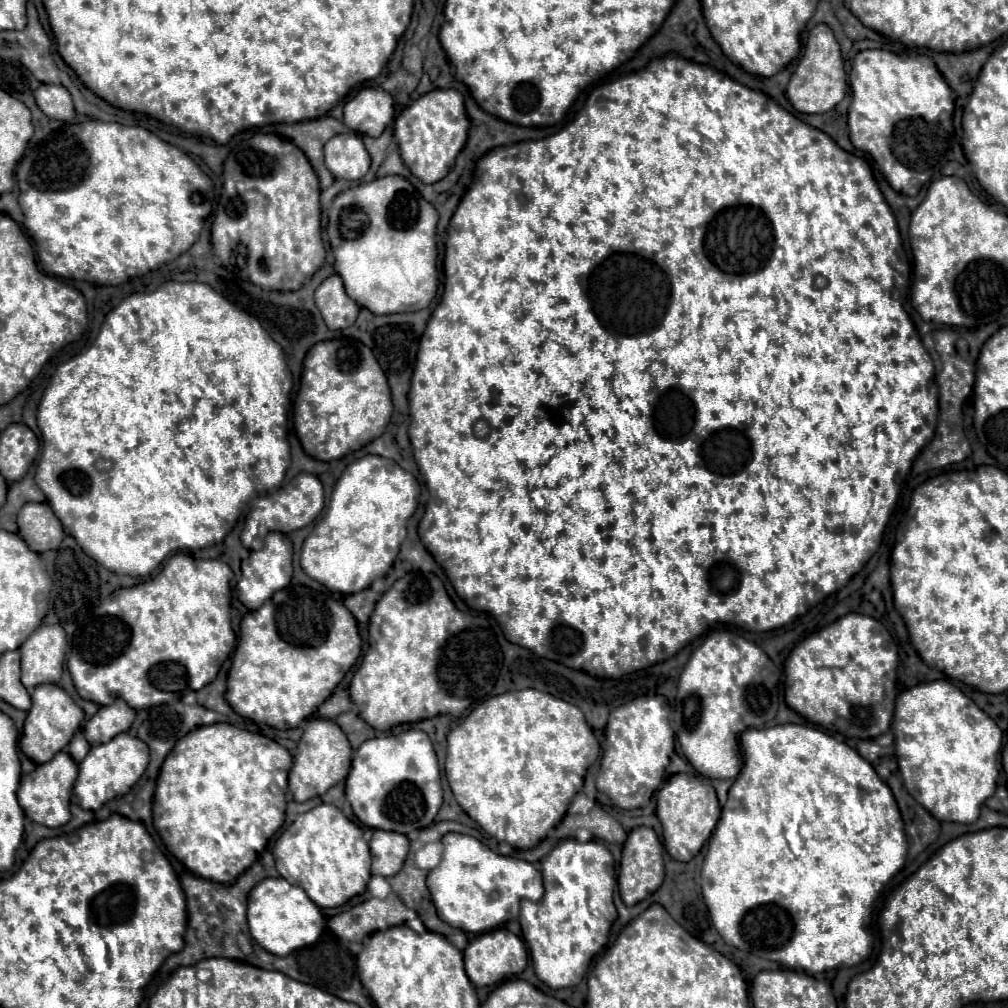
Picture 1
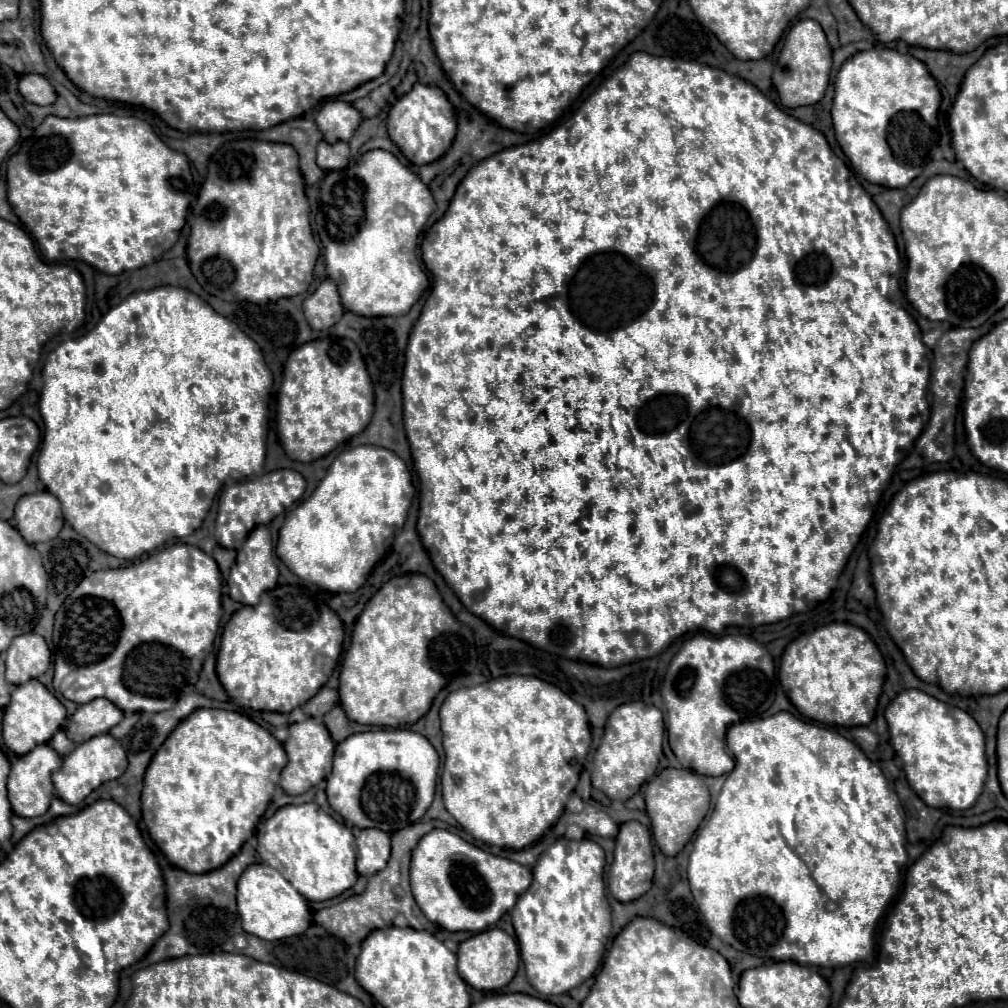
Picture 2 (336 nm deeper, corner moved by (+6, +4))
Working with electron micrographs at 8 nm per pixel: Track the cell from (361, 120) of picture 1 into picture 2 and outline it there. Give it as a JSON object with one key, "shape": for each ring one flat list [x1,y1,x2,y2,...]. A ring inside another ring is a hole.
{"shape":[[325,101,315,115,317,129,323,133,327,143,349,141,361,121,361,113,345,101]]}

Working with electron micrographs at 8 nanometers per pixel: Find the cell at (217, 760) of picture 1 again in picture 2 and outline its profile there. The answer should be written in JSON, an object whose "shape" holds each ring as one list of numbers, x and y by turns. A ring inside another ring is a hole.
{"shape":[[195,709,167,737,145,771,141,811,151,839,165,853,169,863,187,873,219,869,253,835,271,801,285,763,287,755,283,745,249,717,225,709]]}

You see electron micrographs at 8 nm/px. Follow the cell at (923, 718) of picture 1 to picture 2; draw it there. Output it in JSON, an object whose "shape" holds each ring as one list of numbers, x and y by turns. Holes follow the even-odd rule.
{"shape":[[907,689,889,703,885,719,907,781,927,805,969,809,977,801,987,779,985,737,969,713,945,705,919,689]]}

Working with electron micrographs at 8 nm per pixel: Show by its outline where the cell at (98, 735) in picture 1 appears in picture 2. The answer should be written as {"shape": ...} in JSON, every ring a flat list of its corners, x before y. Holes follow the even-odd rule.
{"shape":[[93,699,79,705,71,719,67,719,63,731,75,743,83,743,95,735,109,733,123,719,123,713,109,699]]}

